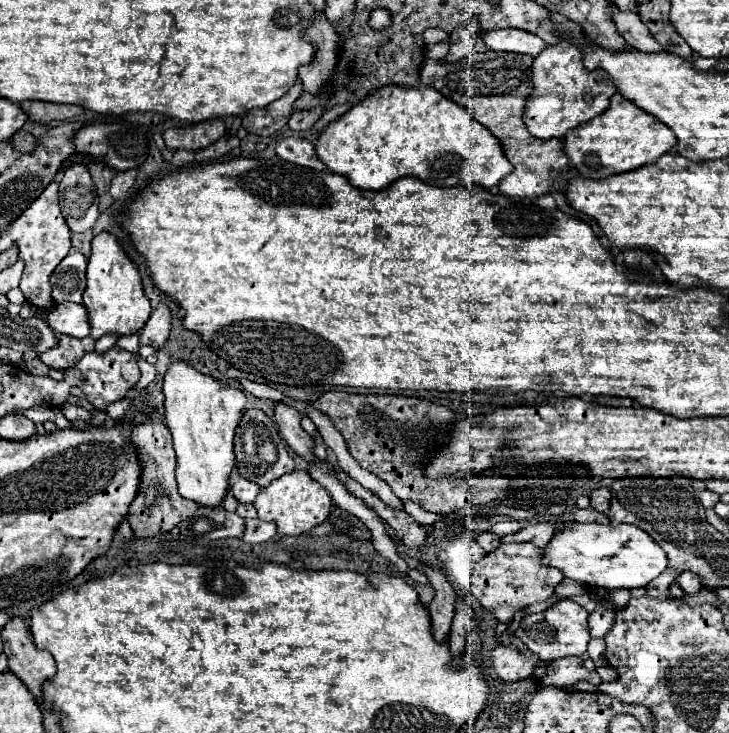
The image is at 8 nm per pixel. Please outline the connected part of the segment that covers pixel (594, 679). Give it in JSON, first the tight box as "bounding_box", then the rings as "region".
{"bounding_box":[538,657,602,687],"region":[[[564,657],[564,659],[552,661],[552,665],[548,667],[548,675],[538,683],[542,687],[572,687],[580,679],[590,681],[594,685],[602,683],[602,679],[600,679],[600,675],[596,671],[588,671],[586,667],[582,667],[582,659]]]}

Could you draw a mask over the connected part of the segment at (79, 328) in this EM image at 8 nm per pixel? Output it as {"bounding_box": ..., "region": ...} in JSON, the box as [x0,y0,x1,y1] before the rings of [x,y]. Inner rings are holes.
{"bounding_box":[46,303,90,339],"region":[[[74,303],[54,305],[54,309],[50,309],[46,321],[48,321],[48,325],[54,333],[70,335],[70,337],[76,337],[76,339],[90,335],[84,305],[74,305]]]}

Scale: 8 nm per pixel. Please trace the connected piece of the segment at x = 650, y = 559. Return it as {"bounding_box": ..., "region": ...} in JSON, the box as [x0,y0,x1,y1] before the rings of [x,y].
{"bounding_box":[542,523,668,589],"region":[[[568,523],[556,529],[550,543],[542,549],[542,565],[554,567],[582,585],[604,589],[646,587],[668,565],[664,549],[634,525],[600,525],[600,523]]]}

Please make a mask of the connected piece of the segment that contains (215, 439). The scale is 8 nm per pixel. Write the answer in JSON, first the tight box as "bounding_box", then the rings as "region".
{"bounding_box":[162,361,246,507],"region":[[[186,361],[168,367],[162,391],[166,397],[164,419],[178,457],[178,493],[202,507],[220,507],[230,489],[230,473],[236,467],[234,433],[246,405],[246,395],[194,371]]]}

